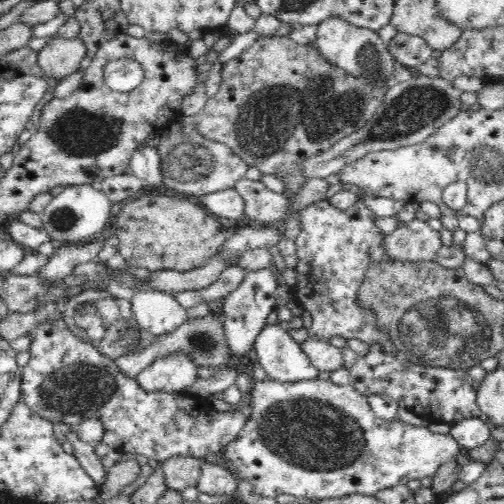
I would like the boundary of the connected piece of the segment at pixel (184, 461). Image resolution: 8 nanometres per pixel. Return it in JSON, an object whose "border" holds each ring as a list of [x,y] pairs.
{"border":[[[175,456],[164,460],[160,464],[163,470],[163,475],[165,478],[165,483],[168,489],[173,489],[176,491],[183,491],[188,486],[197,486],[198,480],[200,478],[200,459],[194,458],[193,456]]]}

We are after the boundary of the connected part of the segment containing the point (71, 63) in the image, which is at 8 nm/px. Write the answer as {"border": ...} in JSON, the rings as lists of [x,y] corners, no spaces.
{"border":[[[52,35],[46,45],[37,52],[37,63],[46,77],[62,80],[76,73],[86,58],[87,48],[78,36],[63,38]]]}

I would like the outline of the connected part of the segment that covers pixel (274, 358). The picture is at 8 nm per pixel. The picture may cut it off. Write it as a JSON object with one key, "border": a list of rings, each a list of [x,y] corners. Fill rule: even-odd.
{"border":[[[266,324],[256,337],[253,351],[259,366],[278,382],[312,380],[319,370],[312,366],[301,345],[280,324]]]}

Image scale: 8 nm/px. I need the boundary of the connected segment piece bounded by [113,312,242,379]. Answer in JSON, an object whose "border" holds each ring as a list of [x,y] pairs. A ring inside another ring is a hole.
{"border":[[[212,312],[204,317],[187,320],[182,326],[178,326],[176,330],[158,336],[154,342],[150,343],[148,348],[144,348],[141,352],[120,356],[120,358],[114,360],[113,364],[124,375],[133,379],[142,370],[150,367],[157,359],[166,359],[181,351],[184,355],[188,355],[198,368],[212,367],[213,369],[226,369],[227,367],[242,365],[241,360],[236,360],[235,356],[231,356],[230,348],[226,343],[226,335],[224,335],[224,325]]]}

